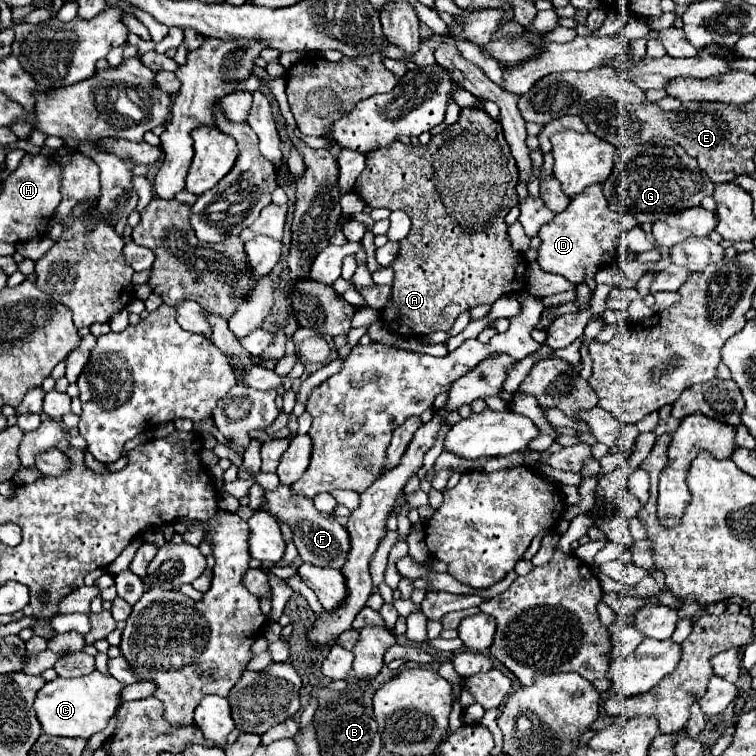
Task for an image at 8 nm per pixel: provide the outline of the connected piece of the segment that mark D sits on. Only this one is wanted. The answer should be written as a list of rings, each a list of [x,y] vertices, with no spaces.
[[[592,184],[584,192],[576,194],[568,208],[554,216],[552,222],[544,224],[538,232],[542,244],[540,244],[540,258],[538,264],[544,272],[554,272],[564,276],[570,282],[584,282],[584,268],[594,266],[614,266],[616,258],[620,256],[620,238],[624,232],[632,230],[636,222],[630,216],[616,214],[608,208],[602,186]]]

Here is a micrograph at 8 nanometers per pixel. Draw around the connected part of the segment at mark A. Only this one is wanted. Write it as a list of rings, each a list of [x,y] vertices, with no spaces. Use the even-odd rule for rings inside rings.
[[[462,108],[458,122],[432,136],[428,146],[406,146],[400,140],[394,140],[390,146],[366,154],[366,168],[354,184],[356,194],[372,208],[402,210],[412,220],[410,234],[400,242],[400,252],[390,264],[394,270],[392,298],[380,312],[388,330],[402,338],[450,330],[454,320],[468,308],[478,304],[492,306],[500,296],[516,294],[526,288],[526,258],[520,258],[520,252],[512,248],[508,226],[504,222],[508,210],[518,206],[516,184],[518,166],[508,152],[502,126],[494,122],[482,108]],[[444,196],[504,196],[504,200],[500,200],[500,208],[496,208],[496,220],[492,220],[492,224],[484,224],[484,228],[476,228],[476,232],[464,232],[464,228],[456,228],[456,220],[448,220]]]

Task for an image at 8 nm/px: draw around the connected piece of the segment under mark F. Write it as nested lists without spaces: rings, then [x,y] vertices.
[[[278,484],[276,490],[264,492],[264,510],[268,510],[274,518],[278,518],[280,522],[288,524],[292,530],[292,540],[302,556],[304,562],[322,566],[322,568],[342,568],[348,548],[350,548],[350,540],[348,540],[348,532],[344,526],[340,526],[332,514],[326,512],[318,512],[314,508],[314,502],[302,494],[294,494],[290,486],[286,484]]]

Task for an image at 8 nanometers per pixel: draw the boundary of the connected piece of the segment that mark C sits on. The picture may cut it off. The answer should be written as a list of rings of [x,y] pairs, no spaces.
[[[98,670],[80,678],[56,678],[52,682],[46,682],[34,702],[42,730],[52,736],[72,736],[88,740],[92,734],[102,732],[108,726],[110,718],[116,714],[118,706],[122,704],[122,688],[124,684]]]

